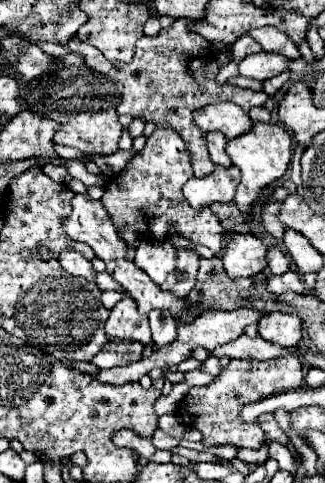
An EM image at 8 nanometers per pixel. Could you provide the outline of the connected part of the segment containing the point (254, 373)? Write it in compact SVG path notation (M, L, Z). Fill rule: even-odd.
M286 354L274 360L230 360L228 366L216 376L216 380L206 388L190 388L184 400L178 406L178 416L186 426L192 426L202 432L204 446L216 444L234 444L240 448L258 449L265 441L260 426L242 426L240 408L264 400L266 396L276 396L280 392L296 390L304 382L304 372L298 354Z

